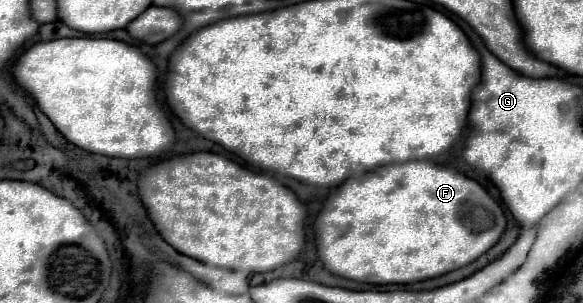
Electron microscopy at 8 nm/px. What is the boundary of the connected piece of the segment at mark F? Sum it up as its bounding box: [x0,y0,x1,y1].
[314,161,506,285]

